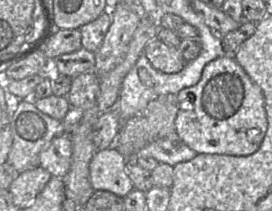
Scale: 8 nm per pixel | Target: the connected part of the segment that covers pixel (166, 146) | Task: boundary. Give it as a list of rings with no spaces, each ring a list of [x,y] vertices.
[[[173,132],[163,139],[147,145],[136,156],[150,156],[159,163],[169,164],[173,167],[180,162],[193,159],[197,154],[180,139],[176,132]]]

